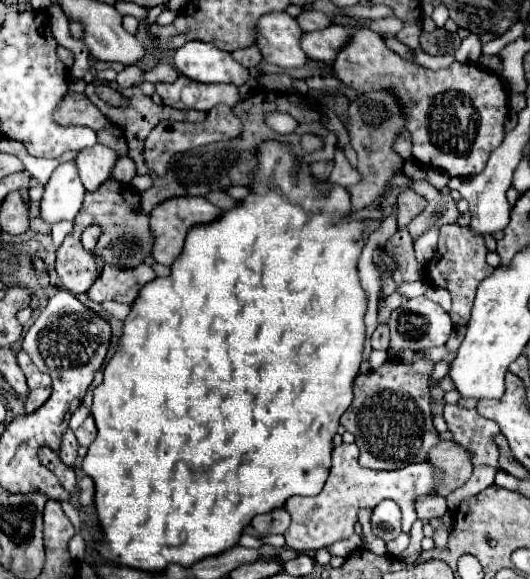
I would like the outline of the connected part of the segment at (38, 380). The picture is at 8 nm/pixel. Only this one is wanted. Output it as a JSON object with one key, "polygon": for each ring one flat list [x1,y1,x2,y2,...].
{"polygon":[[26,351,18,353,18,365,24,371,26,379,28,379,28,387,36,389,36,387,50,387,50,375,38,371,38,367,32,363,32,359,28,357]]}

